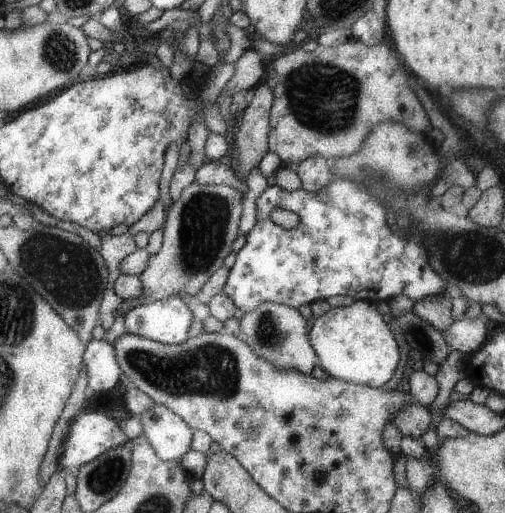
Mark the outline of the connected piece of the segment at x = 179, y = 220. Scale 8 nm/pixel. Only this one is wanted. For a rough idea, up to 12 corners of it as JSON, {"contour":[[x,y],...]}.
{"contour":[[187,184],[166,212],[144,290],[115,314],[195,295],[231,251],[242,197]]}

